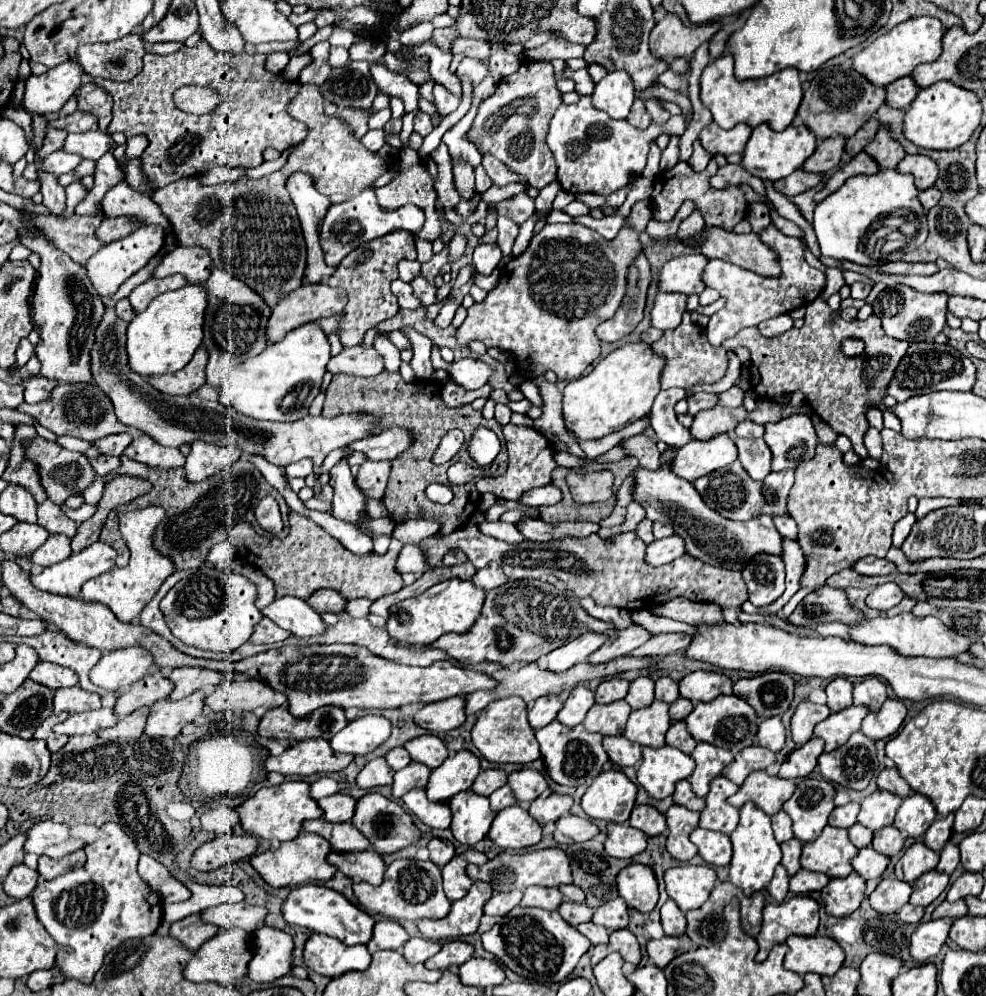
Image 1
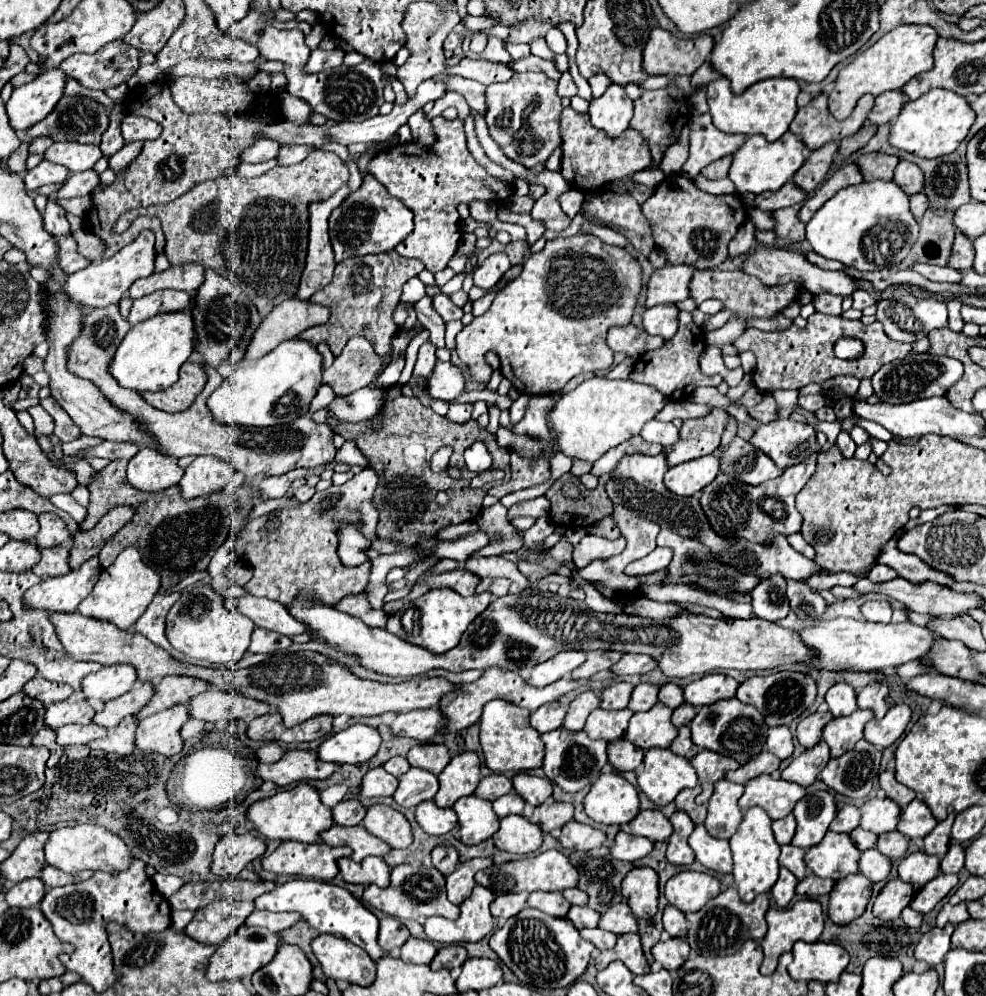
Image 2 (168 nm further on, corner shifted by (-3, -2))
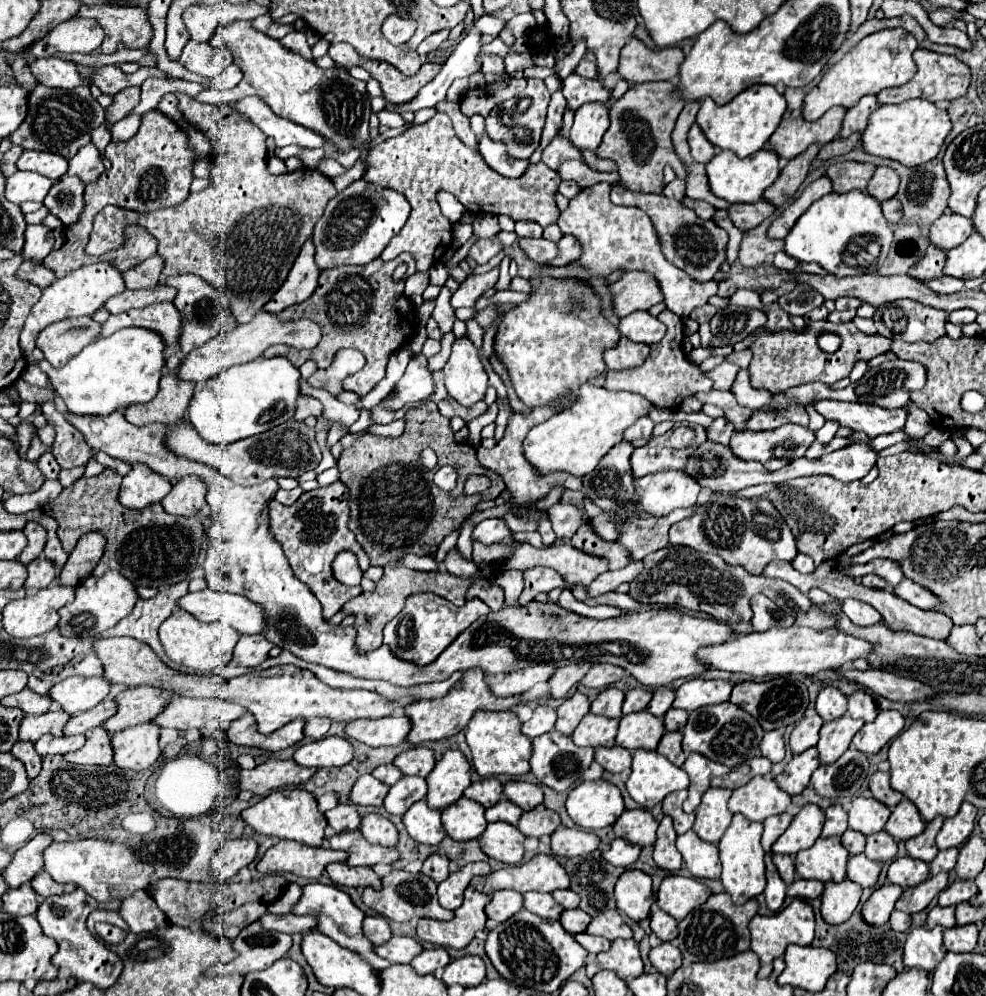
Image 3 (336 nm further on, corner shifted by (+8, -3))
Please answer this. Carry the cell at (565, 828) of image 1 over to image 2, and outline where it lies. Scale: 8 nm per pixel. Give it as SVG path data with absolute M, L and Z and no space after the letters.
M568 821L562 827L562 835L560 835L560 845L566 849L594 849L598 845L602 845L606 841L606 835L600 829L594 829L592 825L584 825L578 821Z

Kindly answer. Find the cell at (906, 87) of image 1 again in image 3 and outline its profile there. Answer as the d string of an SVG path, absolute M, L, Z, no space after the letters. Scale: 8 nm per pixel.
M875 96L861 98L853 108L849 108L849 110L845 112L845 118L843 118L839 136L841 136L841 138L847 138L847 136L851 136L853 132L863 132L863 130L865 130L865 124L867 124L867 118L871 116L871 112L877 110L877 106L879 106L879 104L875 102Z

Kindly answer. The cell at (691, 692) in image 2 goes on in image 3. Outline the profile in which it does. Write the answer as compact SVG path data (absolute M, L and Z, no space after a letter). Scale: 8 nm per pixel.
M695 678L695 680L687 680L685 684L681 684L675 694L677 696L675 696L673 708L683 708L683 710L691 712L701 706L727 702L729 694L731 694L731 684L725 680Z

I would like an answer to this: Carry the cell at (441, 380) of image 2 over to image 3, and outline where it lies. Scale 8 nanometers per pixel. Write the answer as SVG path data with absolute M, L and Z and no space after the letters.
M413 354L405 374L393 386L393 390L383 402L387 410L397 412L399 408L405 408L407 404L427 400L431 392L433 392L433 376L427 370L427 358L423 354Z

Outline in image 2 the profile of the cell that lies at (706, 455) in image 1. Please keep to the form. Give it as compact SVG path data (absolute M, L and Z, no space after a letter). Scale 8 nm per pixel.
M704 455L682 465L674 465L664 475L664 485L682 497L690 497L698 493L704 485L714 481L720 471L720 459L712 455Z

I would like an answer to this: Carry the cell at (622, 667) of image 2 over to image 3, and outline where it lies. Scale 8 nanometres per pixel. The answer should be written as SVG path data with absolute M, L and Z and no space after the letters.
M595 664L589 668L589 672L583 676L581 684L587 688L607 688L609 684L617 682L623 678L623 670L619 670L619 666L611 666L611 664Z

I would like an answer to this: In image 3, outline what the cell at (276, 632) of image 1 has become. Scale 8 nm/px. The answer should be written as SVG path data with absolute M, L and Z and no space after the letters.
M261 634L241 636L235 646L235 652L233 652L233 662L237 666L257 668L267 658L271 648L273 648L273 644L267 642L267 638L263 638Z

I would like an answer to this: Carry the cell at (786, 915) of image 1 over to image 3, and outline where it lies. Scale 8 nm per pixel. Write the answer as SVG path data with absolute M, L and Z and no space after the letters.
M793 900L785 910L781 910L779 914L773 916L755 916L749 924L751 930L751 950L759 956L761 960L761 970L759 970L759 978L767 978L773 970L773 960L783 956L785 948L789 944L797 944L797 946L809 946L813 942L813 930L815 930L815 916L813 916L813 908L811 904L803 902L803 900Z

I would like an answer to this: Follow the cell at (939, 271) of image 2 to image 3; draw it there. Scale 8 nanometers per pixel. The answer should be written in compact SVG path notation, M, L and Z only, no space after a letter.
M941 276L941 278L935 278L933 282L929 282L927 286L935 292L951 294L951 292L957 292L957 290L963 288L963 280L957 280L957 278L951 278L951 276Z

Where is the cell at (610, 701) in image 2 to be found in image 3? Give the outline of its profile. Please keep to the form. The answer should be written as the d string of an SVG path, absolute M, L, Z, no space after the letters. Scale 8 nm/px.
M605 688L599 692L599 696L591 702L591 712L607 718L621 718L621 704L623 704L623 692L619 688Z

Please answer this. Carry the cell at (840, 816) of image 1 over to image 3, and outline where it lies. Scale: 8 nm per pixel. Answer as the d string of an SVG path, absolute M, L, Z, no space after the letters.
M833 804L825 810L825 826L821 832L821 838L829 838L829 836L841 836L847 830L847 812L839 806Z

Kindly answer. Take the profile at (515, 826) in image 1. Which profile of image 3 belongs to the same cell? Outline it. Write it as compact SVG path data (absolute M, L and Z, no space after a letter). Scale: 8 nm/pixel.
M507 822L489 824L487 830L479 838L479 848L489 858L495 858L505 864L519 864L523 858L523 840L525 836L519 832L517 826Z

